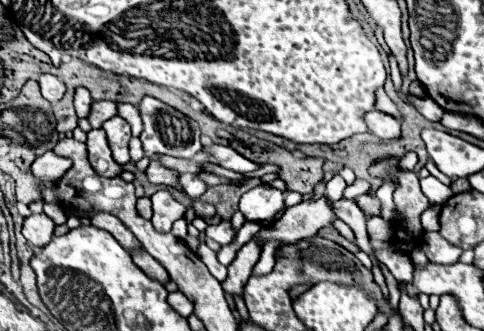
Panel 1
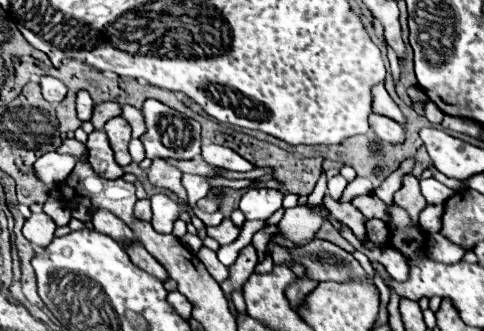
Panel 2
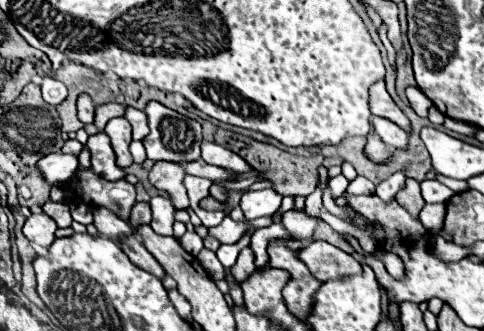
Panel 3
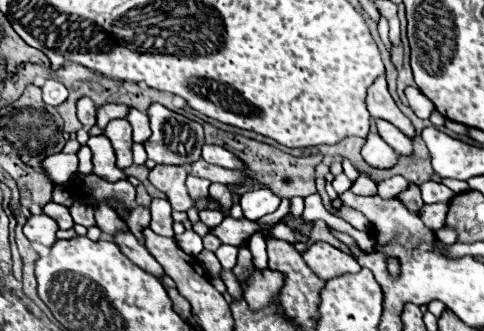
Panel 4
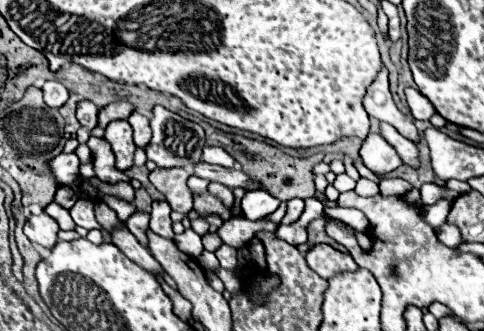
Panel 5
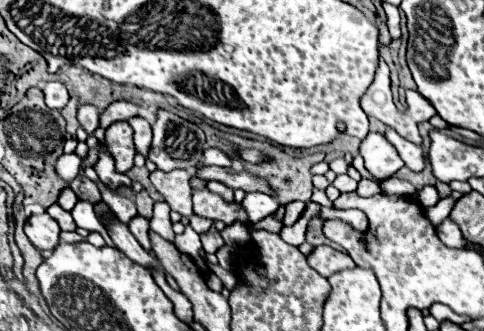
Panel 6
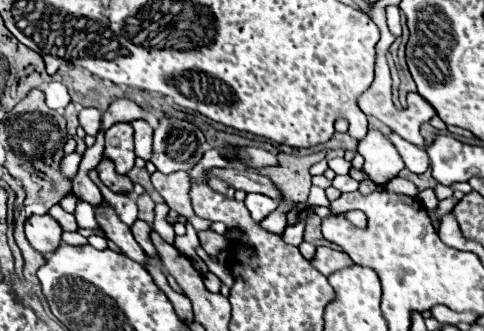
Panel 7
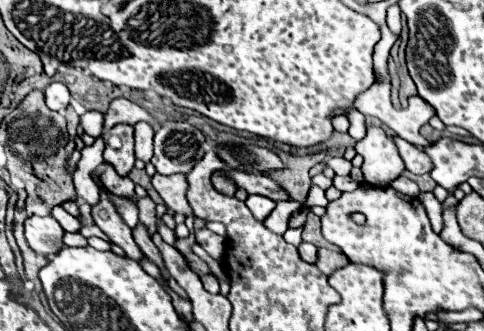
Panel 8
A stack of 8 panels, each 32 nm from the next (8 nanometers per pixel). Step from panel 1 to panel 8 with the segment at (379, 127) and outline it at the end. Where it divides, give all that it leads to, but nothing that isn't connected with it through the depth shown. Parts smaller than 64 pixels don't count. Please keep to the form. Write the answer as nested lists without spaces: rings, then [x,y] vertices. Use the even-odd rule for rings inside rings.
[[[398,136],[394,138],[394,142],[396,142],[398,150],[400,150],[400,156],[402,156],[408,172],[426,174],[426,172],[432,170],[432,160],[430,160],[430,156],[426,152],[422,152],[414,144],[410,144],[410,142],[406,142],[406,140],[398,138]]]

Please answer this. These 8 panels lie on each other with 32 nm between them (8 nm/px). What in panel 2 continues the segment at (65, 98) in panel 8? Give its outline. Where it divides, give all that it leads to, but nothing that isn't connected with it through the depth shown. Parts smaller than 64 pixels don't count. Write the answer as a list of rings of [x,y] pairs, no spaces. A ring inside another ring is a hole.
[[[44,76],[42,82],[42,96],[44,100],[48,100],[50,104],[58,104],[60,100],[64,100],[66,96],[66,86],[58,80],[58,78],[52,78],[52,76]]]

